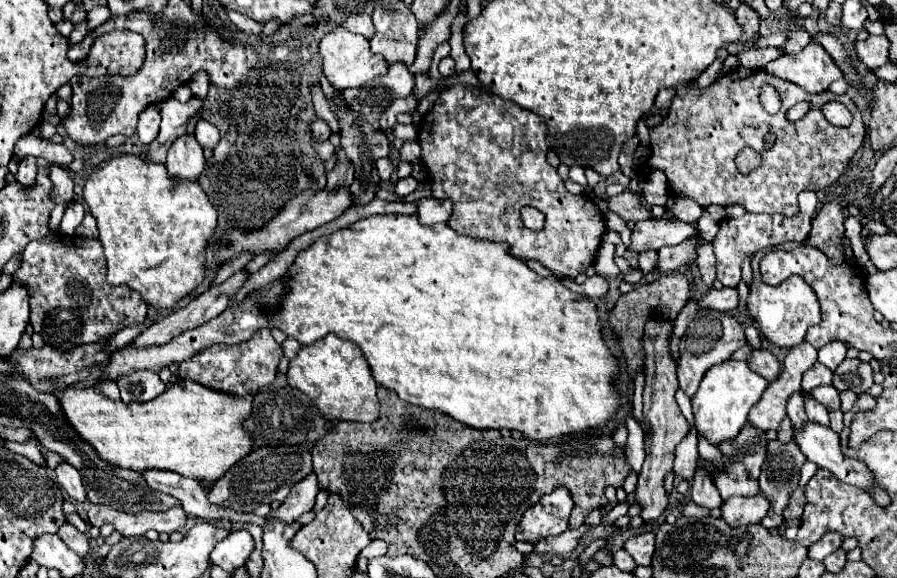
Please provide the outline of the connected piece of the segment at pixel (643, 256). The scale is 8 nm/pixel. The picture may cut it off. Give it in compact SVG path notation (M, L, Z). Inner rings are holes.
M647 250L647 252L641 252L639 254L639 268L645 274L655 272L655 264L657 264L657 252L655 250Z

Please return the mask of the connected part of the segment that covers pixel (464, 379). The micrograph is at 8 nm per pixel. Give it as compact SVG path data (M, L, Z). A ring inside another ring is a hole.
M377 214L371 218L357 220L355 224L351 224L349 228L341 228L339 232L321 236L309 248L301 250L293 266L283 274L283 284L287 284L289 290L287 296L283 296L283 304L279 306L279 312L271 312L271 322L275 328L295 338L301 346L313 344L315 340L327 336L329 332L337 334L343 340L355 342L365 354L369 366L373 366L373 378L377 380L379 386L397 392L397 396L405 402L411 402L415 406L425 406L429 410L439 410L477 430L509 428L509 430L523 432L523 436L529 440L547 442L563 434L581 432L587 426L605 426L605 422L617 412L621 404L615 388L611 386L611 380L617 376L619 366L615 356L611 356L611 352L607 350L605 338L601 336L599 314L595 304L565 288L559 278L555 276L543 278L537 272L533 272L523 260L509 256L507 244L473 240L455 232L447 224L421 226L417 216Z

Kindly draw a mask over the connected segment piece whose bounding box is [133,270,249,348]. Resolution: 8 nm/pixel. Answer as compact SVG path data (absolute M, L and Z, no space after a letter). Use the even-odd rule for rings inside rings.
M237 272L229 280L225 280L221 286L209 288L201 296L193 298L187 306L177 308L173 314L161 318L157 324L153 324L147 332L143 332L137 340L133 340L137 348L163 344L173 340L175 336L183 334L185 330L197 328L199 324L205 324L219 316L229 306L229 296L235 294L235 288L241 288L241 284L247 280L247 272Z

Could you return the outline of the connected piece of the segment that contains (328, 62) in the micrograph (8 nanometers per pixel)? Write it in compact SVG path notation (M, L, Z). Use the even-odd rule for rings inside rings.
M337 28L331 34L327 34L321 42L319 42L319 54L323 58L323 74L329 80L329 84L333 84L335 90L345 90L345 88L359 88L363 86L367 80L375 80L379 76L383 76L389 66L383 60L383 56L373 54L369 50L369 40L353 34L345 28Z

